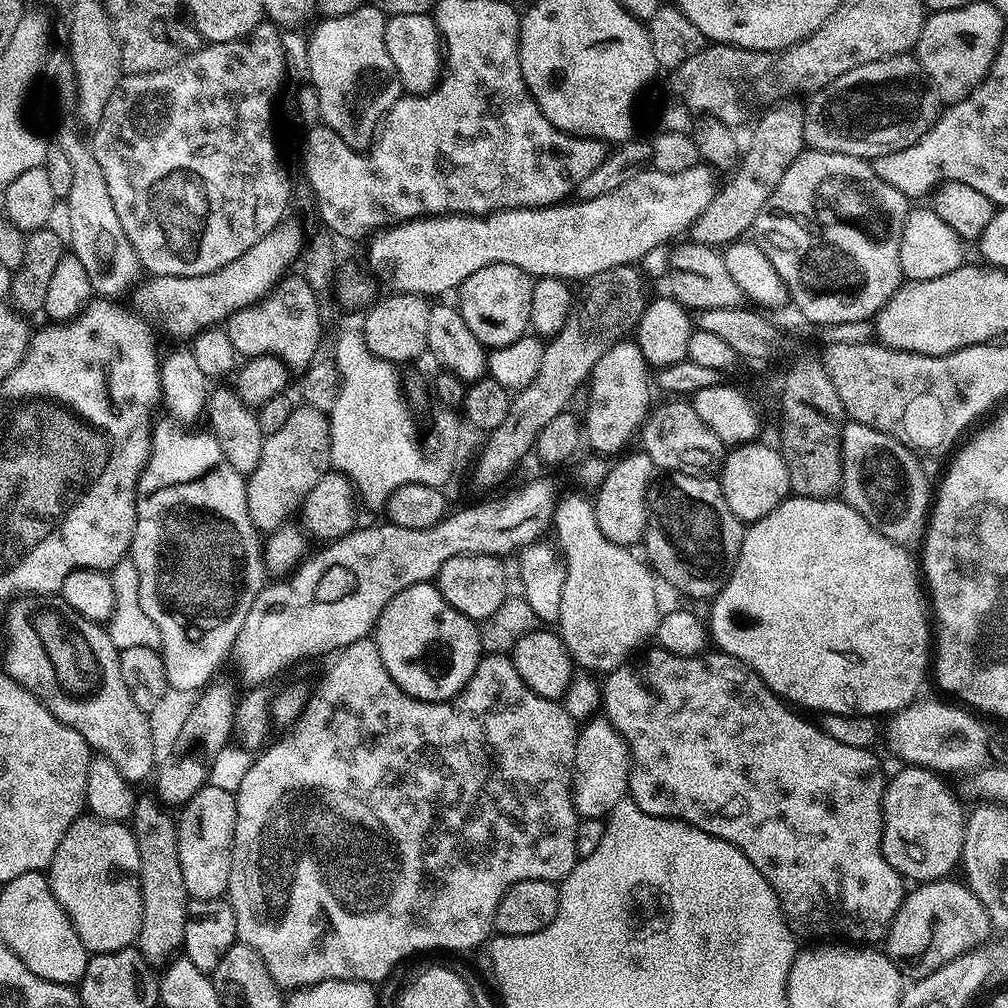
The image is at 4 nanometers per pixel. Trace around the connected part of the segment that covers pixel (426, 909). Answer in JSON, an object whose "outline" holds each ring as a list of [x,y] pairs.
{"outline":[[[365,638],[358,642],[350,642],[350,646],[339,649],[335,653],[334,659],[336,661],[329,666],[328,673],[320,680],[320,685],[313,692],[311,689],[310,695],[304,701],[304,707],[300,709],[294,723],[287,729],[289,732],[281,740],[273,739],[253,759],[250,770],[246,770],[246,778],[242,778],[242,786],[238,786],[238,790],[234,793],[236,798],[236,825],[234,826],[232,865],[230,866],[230,882],[228,883],[226,898],[231,902],[234,910],[239,943],[250,946],[254,950],[258,950],[258,954],[262,954],[262,962],[266,962],[266,970],[270,970],[274,982],[284,990],[304,988],[307,984],[317,984],[323,980],[364,980],[368,984],[376,986],[379,985],[379,980],[386,979],[395,970],[396,964],[402,963],[407,956],[412,956],[415,952],[428,952],[431,948],[449,948],[452,952],[464,952],[467,948],[478,947],[480,943],[483,945],[493,935],[492,923],[494,922],[494,914],[498,910],[498,902],[502,902],[502,894],[506,894],[506,890],[510,890],[510,886],[527,880],[563,881],[564,877],[570,874],[570,870],[574,870],[578,859],[576,854],[578,817],[576,806],[572,801],[572,767],[574,766],[574,750],[576,749],[576,733],[578,731],[577,721],[573,720],[571,714],[564,709],[563,703],[547,700],[538,694],[534,694],[534,690],[530,690],[530,686],[526,686],[526,682],[522,682],[518,670],[507,655],[481,655],[470,682],[466,682],[466,686],[455,698],[442,702],[419,700],[399,688],[394,682],[394,678],[390,678],[390,670],[386,670],[386,662],[382,662],[382,654],[378,654],[375,639]]]}

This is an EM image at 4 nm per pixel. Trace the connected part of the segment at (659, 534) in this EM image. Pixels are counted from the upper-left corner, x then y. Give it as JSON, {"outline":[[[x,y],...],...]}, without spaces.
{"outline":[[[681,472],[665,475],[663,479],[661,484],[660,481],[653,483],[648,490],[643,555],[653,573],[682,595],[705,601],[715,598],[738,562],[745,521],[739,520],[734,510],[726,506],[719,479]]]}

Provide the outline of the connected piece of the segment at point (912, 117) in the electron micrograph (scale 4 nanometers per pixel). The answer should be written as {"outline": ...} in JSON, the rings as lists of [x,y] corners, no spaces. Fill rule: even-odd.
{"outline":[[[905,54],[878,62],[866,62],[866,66],[854,66],[854,70],[846,70],[846,74],[834,78],[834,82],[807,97],[804,104],[804,143],[814,152],[837,152],[872,162],[878,156],[894,154],[894,150],[906,150],[906,146],[914,146],[914,142],[918,142],[918,138],[922,138],[922,134],[932,128],[938,115],[936,104],[938,97],[915,55]]]}

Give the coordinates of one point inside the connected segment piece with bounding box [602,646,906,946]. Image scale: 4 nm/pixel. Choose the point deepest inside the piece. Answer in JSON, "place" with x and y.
{"place":[712,746]}

